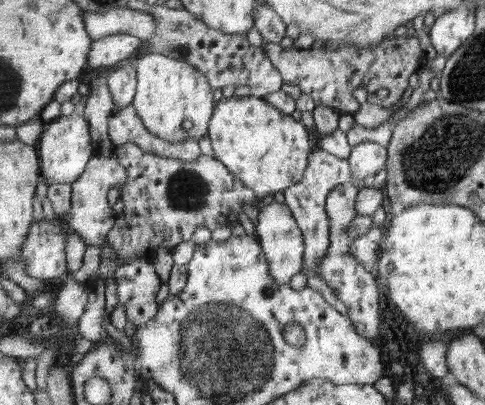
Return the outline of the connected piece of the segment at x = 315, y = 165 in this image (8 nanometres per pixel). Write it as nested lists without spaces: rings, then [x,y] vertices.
[[[317,148],[311,154],[310,163],[302,181],[283,193],[286,206],[295,214],[296,222],[304,234],[304,244],[306,244],[304,272],[314,271],[320,278],[323,276],[319,272],[319,264],[331,247],[331,218],[327,213],[328,196],[336,187],[346,182],[361,185],[361,182],[357,181],[352,174],[349,160],[338,158],[324,148]]]

